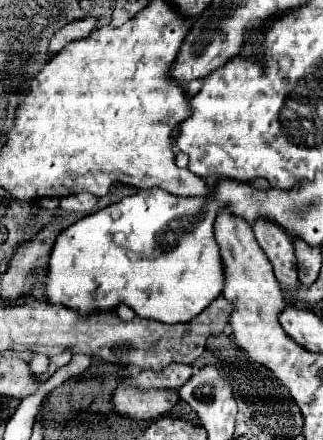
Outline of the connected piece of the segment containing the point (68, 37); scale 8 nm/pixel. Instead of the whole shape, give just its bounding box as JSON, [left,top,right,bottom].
[50,17,98,53]

